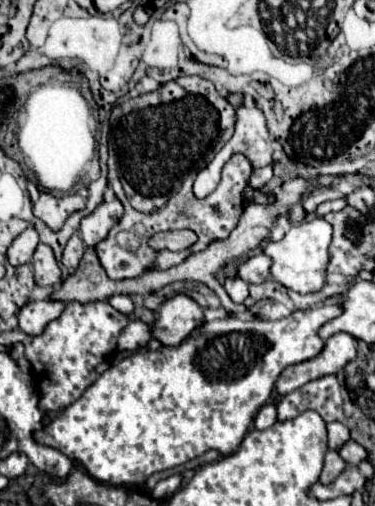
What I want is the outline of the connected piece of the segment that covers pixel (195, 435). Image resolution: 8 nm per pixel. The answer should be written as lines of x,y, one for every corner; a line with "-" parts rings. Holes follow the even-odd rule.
333,303
333,305
323,305
323,307
317,307
317,309
309,309
309,311
295,311
291,313
289,317
281,319
281,321
267,321
267,319
249,319
249,321
243,321
243,319
237,319
237,317
229,317
225,321
213,321
213,323
205,323
203,327
195,329
187,341
183,341
179,347
163,347
163,351
139,351
139,353
133,353
129,357
125,357
123,361
119,361
117,365
113,365
111,369
107,369
75,403
71,403
69,407
65,407
59,417
43,431
37,431
35,433
35,441
37,443
43,443
43,445
49,445
49,447
55,447
59,449
63,455
67,455
71,461
77,461
81,463
87,473
91,477
97,477
97,481
105,481
105,485
143,485
147,481
147,477
155,471
165,471
165,469
171,469
171,467
177,467
181,463
187,463
199,455
203,455
205,451
209,449
215,449
219,451
221,455
233,455
245,433
249,431
251,423
253,423
253,417
255,413
267,403
271,401
271,393
273,393
273,387
277,377
281,375
281,371
289,365
295,365
295,363
301,363
301,361
309,361
313,357
317,357
321,353
321,349
325,347
325,341
317,335
317,331
321,329
321,325
325,325
327,321
335,319
341,315
341,305
339,303
-
219,341
227,341
225,343
225,351
217,351
217,345
-
161,359
161,367
155,365
155,361

